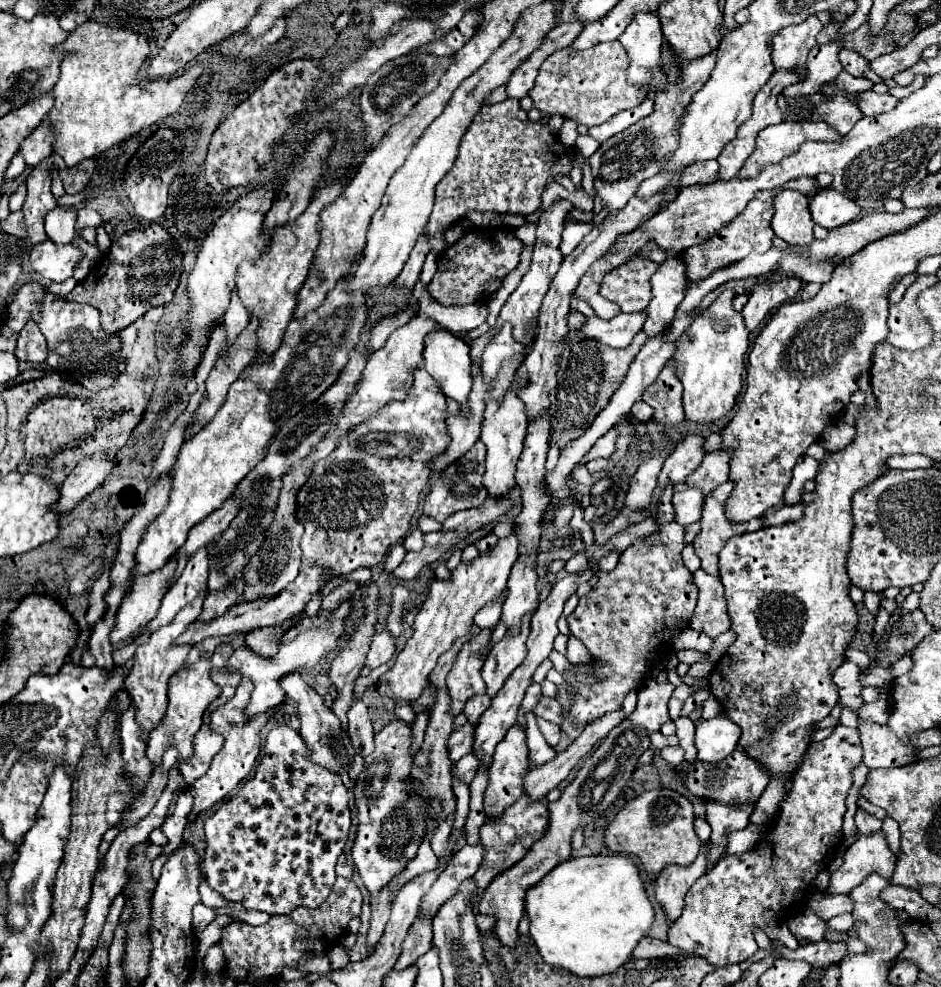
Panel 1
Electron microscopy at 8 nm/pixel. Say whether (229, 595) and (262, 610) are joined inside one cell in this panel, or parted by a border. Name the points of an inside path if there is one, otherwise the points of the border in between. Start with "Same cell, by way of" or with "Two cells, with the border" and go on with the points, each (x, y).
Two cells, with the border (196, 622), (211, 622), (214, 618), (225, 614), (226, 610), (232, 608), (239, 601)

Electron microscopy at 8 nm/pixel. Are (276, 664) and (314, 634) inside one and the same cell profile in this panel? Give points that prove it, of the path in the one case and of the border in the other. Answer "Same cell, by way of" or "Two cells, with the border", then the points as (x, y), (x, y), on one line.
Same cell, by way of (296, 650)

